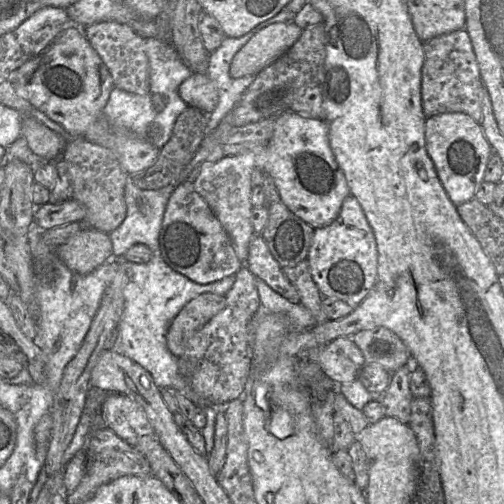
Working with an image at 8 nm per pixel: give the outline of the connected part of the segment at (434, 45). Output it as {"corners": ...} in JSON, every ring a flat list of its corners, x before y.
{"corners":[[456,30,433,37,423,42,423,46,425,57,422,67,421,100,425,117,446,112,461,112,480,124,484,83,466,30]]}

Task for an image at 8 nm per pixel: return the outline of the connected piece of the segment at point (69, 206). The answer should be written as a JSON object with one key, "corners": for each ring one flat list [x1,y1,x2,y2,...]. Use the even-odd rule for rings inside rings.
{"corners":[[67,199,61,203,47,203,36,206,34,221,45,230,65,226,72,222,83,221,86,208,80,202]]}

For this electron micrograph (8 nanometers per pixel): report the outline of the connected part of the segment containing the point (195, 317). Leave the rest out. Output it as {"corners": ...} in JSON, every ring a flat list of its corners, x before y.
{"corners":[[203,293,190,300,172,320,166,334,167,348,176,357,181,356,189,338,226,306,225,295]]}

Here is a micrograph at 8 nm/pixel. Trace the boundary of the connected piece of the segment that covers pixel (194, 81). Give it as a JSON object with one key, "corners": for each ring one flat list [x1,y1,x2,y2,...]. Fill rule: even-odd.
{"corners":[[194,72,179,86,178,92,188,106,207,115,214,111,218,103,216,86,205,72]]}

